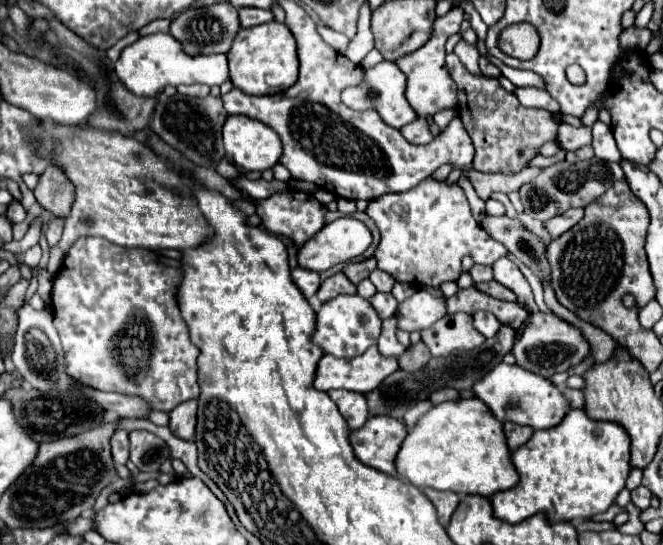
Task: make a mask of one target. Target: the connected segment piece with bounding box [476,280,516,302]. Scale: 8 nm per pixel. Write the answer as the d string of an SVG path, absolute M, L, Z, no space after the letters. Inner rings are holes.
M490 280L490 282L482 282L482 284L476 284L482 292L486 292L488 296L492 296L492 298L500 298L500 300L516 300L514 298L514 292L510 292L506 286L502 286L502 284L498 284L496 280Z

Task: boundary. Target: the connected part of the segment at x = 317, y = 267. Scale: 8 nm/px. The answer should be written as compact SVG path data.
M342 216L334 222L328 222L312 240L308 240L300 252L298 252L298 264L306 270L312 270L312 272L322 272L322 270L328 270L336 264L342 264L342 262L350 262L354 258L358 258L360 254L366 252L366 248L372 244L372 234L368 230L368 226L362 222L362 220L356 220L352 216Z

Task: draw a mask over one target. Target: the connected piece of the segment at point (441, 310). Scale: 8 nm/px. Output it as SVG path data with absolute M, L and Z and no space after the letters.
M416 290L408 300L398 306L398 328L412 332L430 328L442 316L446 316L446 302L428 290Z

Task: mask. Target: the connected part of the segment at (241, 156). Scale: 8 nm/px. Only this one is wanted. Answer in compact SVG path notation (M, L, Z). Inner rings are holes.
M228 116L222 134L226 158L238 166L240 172L262 172L264 168L272 168L280 158L282 144L278 134L260 120L246 116Z

